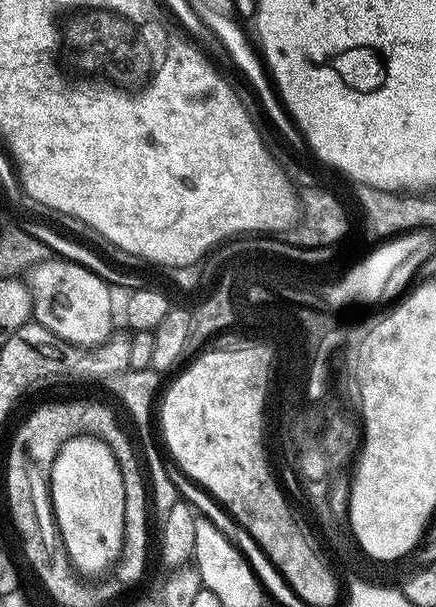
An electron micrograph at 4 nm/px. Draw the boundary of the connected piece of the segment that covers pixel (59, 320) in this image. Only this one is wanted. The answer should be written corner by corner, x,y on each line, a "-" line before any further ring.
51,258
48,260
40,261
38,263
33,263
29,265
28,271
24,276
24,283
26,285
27,291
30,292
30,310
33,319
40,326
44,326
52,334
56,334
61,340
66,340
71,346
79,346
78,344
83,344
84,347
90,348
93,344
102,344
105,342
106,338
110,334
110,330
114,326
114,300
110,297
110,291
112,291
111,285
105,280
102,280
96,273
92,270
86,268
83,265
77,264
75,261
70,261
61,258

